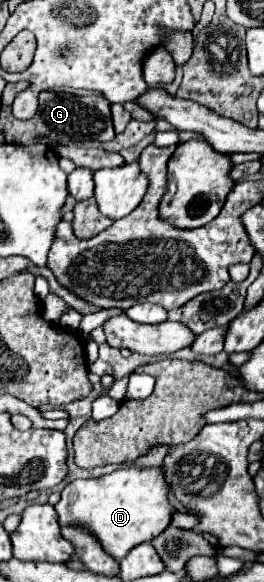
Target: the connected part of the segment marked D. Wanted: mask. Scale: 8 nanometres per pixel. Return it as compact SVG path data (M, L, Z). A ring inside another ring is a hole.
M119 468L101 478L73 480L63 492L61 500L55 504L59 524L87 526L103 548L115 558L121 560L131 548L141 542L149 542L159 536L169 524L177 508L169 502L171 488L165 482L163 468Z

